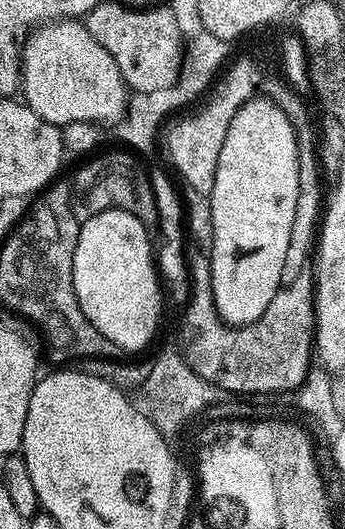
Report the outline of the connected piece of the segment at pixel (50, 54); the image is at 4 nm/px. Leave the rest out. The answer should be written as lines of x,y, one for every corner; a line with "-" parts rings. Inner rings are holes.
57,20
36,27
21,44
21,96
45,122
60,126
69,122
93,122
100,126
115,126
127,113
129,89
121,78
117,62
89,34
86,23
74,20

